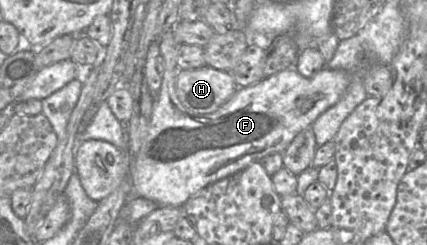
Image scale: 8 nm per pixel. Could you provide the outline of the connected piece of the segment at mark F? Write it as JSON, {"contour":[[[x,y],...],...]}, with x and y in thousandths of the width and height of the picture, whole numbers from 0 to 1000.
{"contour":[[[403,122],[375,159],[375,224],[384,237],[377,359],[361,404],[347,547],[316,649],[304,649],[309,800],[344,808],[375,845],[429,845],[447,800],[482,759],[574,690],[630,629],[663,624],[696,547],[724,522],[752,465],[796,408],[822,322],[817,298],[766,269],[728,318],[707,310],[679,273],[585,351],[557,355],[550,384],[511,449],[454,482],[436,453],[412,376],[417,184]]]}

